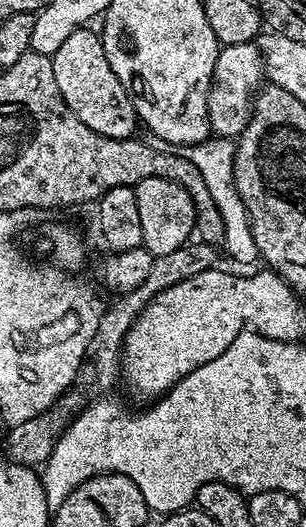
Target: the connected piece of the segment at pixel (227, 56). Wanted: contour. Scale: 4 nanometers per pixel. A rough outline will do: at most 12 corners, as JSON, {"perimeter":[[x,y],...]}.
{"perimeter":[[254,43],[224,44],[207,113],[216,137],[238,138],[264,83]]}

